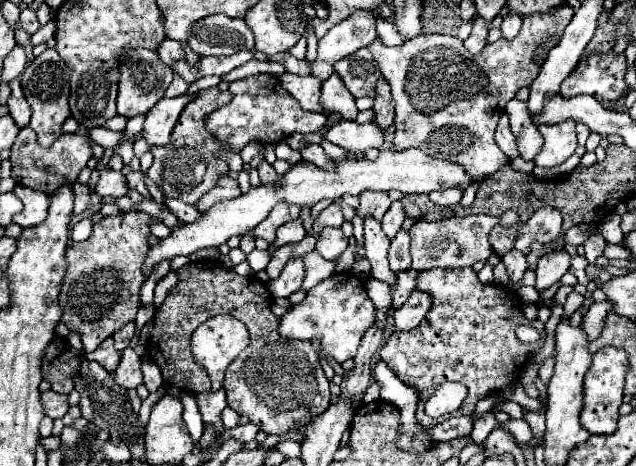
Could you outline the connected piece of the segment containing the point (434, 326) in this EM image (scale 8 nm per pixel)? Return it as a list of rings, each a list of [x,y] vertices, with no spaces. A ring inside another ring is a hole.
[[[479,261],[472,268],[436,268],[420,272],[416,288],[434,292],[432,312],[414,330],[396,330],[380,346],[378,358],[390,366],[390,370],[404,384],[418,388],[420,399],[416,418],[424,428],[432,428],[452,416],[470,416],[476,402],[486,398],[490,392],[502,390],[514,376],[518,376],[528,360],[528,354],[540,350],[546,340],[544,324],[540,320],[532,322],[524,318],[522,304],[514,290],[506,290],[500,284],[482,284],[478,280],[476,273],[483,266],[484,262]],[[522,324],[536,328],[540,340],[532,344],[520,342],[516,338],[516,328]],[[452,380],[468,386],[470,392],[466,402],[454,414],[436,419],[426,416],[424,404],[434,394],[436,386]]]

